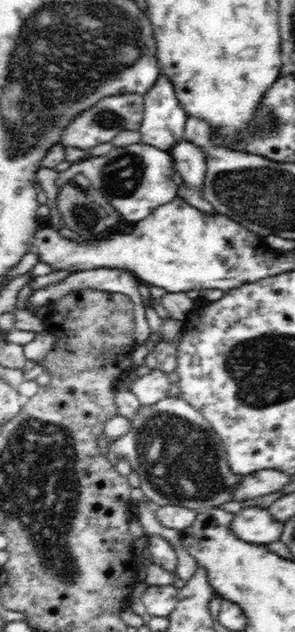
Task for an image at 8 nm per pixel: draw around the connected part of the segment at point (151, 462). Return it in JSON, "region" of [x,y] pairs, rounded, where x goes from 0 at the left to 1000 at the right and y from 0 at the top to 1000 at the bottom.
{"region":[[[566,627],[525,641],[478,641],[441,666],[444,684],[369,704],[373,722],[386,729],[407,725],[437,728],[447,744],[464,747],[478,759],[471,772],[492,780],[498,791],[525,794],[532,801],[610,799],[668,810],[749,802],[763,794],[793,791],[786,778],[820,753],[783,747],[773,736],[776,722],[763,717],[742,690],[729,688],[695,660],[675,657],[675,650],[634,634],[607,627]]]}

